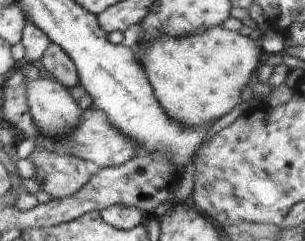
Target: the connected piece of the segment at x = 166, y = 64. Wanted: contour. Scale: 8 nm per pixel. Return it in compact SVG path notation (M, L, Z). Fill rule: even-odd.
M223 25L210 28L202 35L189 35L179 38L163 36L155 39L154 41L145 41L143 38L141 38L141 42L139 42L139 44L137 45L143 45L146 48L146 50L144 51L144 60L141 62L141 64L143 64L143 69L148 76L148 81L153 87L155 98L158 100L158 103L161 105L164 113L167 114L170 119L172 119L185 129L196 129L199 127L205 127L210 123L215 123L220 118L223 118L225 114L231 112L231 110L233 110L233 108L235 108L235 106L237 106L237 104L241 102L241 91L243 90L243 88L245 88L245 86L249 86L250 83L255 80L254 77L257 73L257 70L262 65L262 58L264 53L258 42L254 41L248 36L241 35L239 31L230 31L228 29L225 29Z

